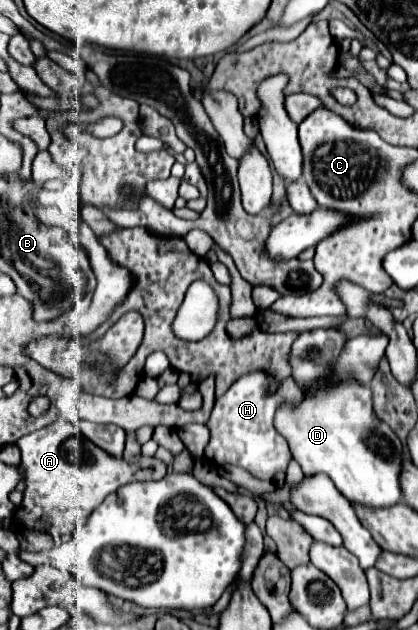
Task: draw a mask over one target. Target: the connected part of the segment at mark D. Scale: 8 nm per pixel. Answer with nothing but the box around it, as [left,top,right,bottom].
[274,329,402,507]

